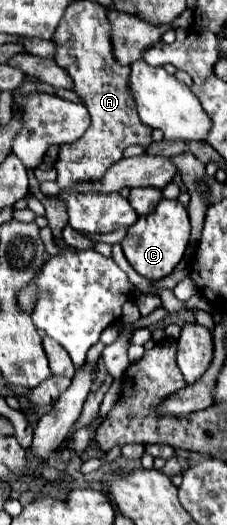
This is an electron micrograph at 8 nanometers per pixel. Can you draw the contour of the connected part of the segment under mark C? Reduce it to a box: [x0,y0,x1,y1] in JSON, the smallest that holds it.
[122,199,190,281]

